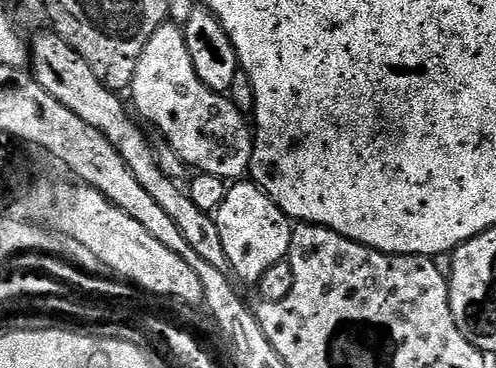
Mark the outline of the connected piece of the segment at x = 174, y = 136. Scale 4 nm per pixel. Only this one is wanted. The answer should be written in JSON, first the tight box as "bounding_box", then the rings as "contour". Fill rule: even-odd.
{"bounding_box":[129,22,255,182],"contour":[[[168,22],[153,34],[137,62],[137,74],[133,74],[129,95],[135,99],[134,111],[139,111],[148,120],[147,124],[164,136],[177,156],[187,166],[196,168],[196,173],[219,176],[226,182],[242,181],[250,173],[251,155],[255,145],[252,125],[230,98],[222,92],[209,90],[209,86],[205,86],[201,78],[197,78],[197,70],[193,70],[193,58],[189,58],[189,46],[180,25]]]}

